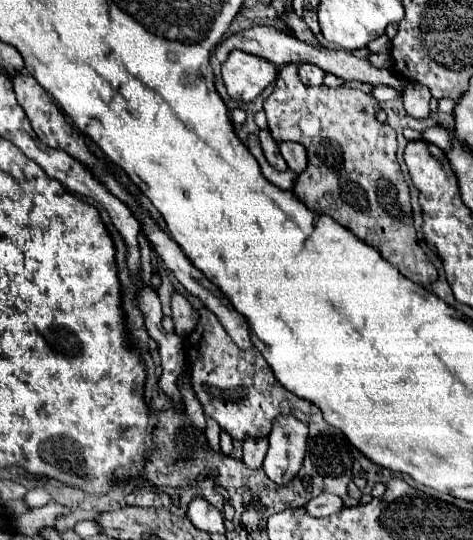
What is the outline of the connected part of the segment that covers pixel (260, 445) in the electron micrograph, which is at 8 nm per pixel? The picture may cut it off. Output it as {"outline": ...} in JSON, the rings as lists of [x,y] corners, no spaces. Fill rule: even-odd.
{"outline":[[[249,437],[243,441],[243,463],[251,469],[259,469],[263,465],[265,453],[269,449],[267,437]]]}

